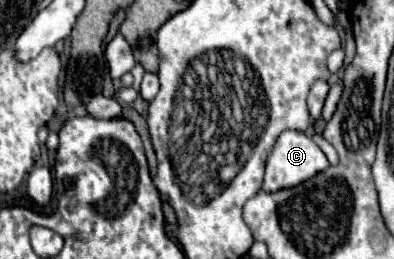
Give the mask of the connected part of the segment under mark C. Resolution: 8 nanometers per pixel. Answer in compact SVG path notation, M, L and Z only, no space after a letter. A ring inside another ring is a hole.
M283 131L267 159L267 169L265 169L265 183L263 189L267 193L279 191L279 189L291 189L301 185L303 181L309 181L311 177L315 177L317 173L325 171L329 167L327 157L323 155L323 151L313 143L311 137L307 137L301 131Z

